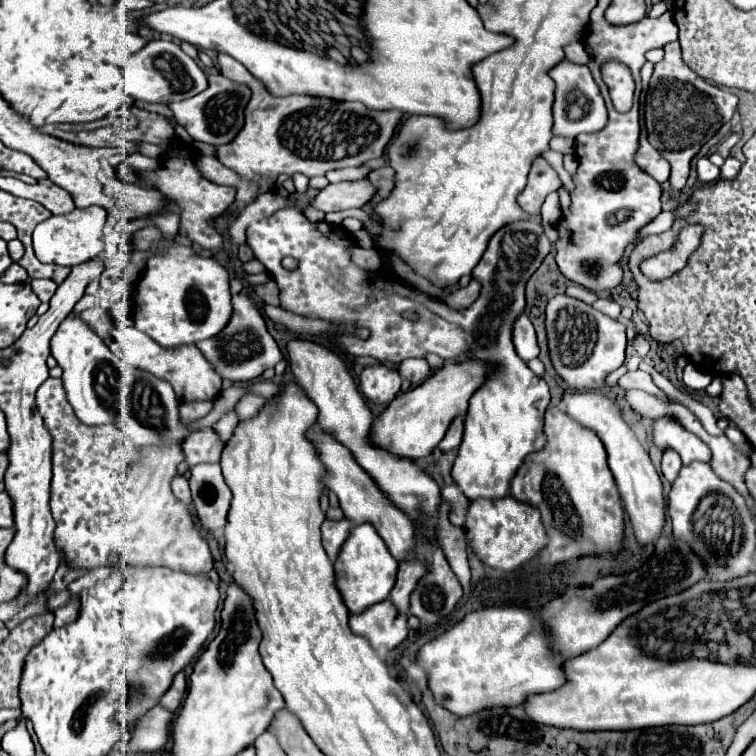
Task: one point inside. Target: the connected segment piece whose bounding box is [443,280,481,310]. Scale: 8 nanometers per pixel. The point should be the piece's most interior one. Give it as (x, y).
(464, 297)

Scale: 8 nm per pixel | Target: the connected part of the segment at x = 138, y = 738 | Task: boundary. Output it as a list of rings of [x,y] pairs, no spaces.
[[[161,706],[151,708],[133,726],[133,736],[129,740],[129,746],[137,748],[141,752],[153,752],[153,750],[163,748],[169,740],[171,720],[173,720],[173,712],[169,712]]]

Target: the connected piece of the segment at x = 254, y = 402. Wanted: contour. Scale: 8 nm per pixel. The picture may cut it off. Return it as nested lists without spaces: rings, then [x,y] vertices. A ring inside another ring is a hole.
[[[245,394],[245,396],[237,402],[235,412],[237,412],[239,420],[247,420],[247,418],[253,418],[253,416],[261,410],[261,406],[263,406],[265,402],[267,402],[267,400],[265,400],[265,398],[261,398],[261,396]]]

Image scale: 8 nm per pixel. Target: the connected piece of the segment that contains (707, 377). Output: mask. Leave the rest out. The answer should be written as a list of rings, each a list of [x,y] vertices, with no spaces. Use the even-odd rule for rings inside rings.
[[[687,364],[685,370],[683,370],[683,384],[691,390],[703,390],[711,384],[713,376],[711,374],[705,374],[701,370],[697,370],[693,364]]]

